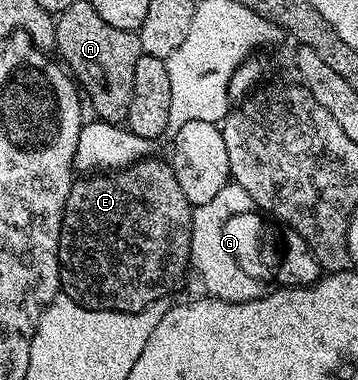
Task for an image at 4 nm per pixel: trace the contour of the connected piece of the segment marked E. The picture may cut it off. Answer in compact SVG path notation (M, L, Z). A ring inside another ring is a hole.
M156 157L142 158L115 172L82 176L72 183L60 229L60 289L87 310L140 314L151 302L166 297L190 270L194 207L186 200L171 165Z

